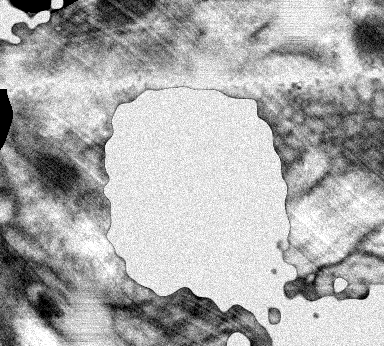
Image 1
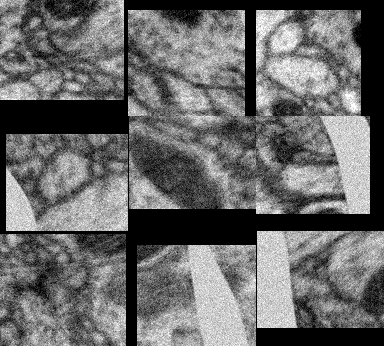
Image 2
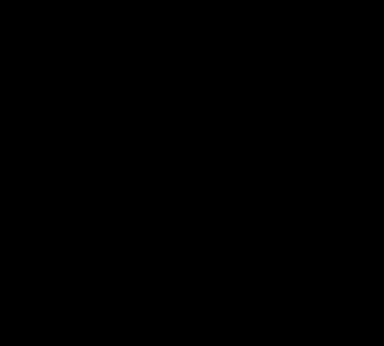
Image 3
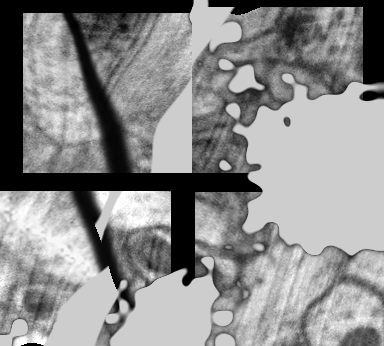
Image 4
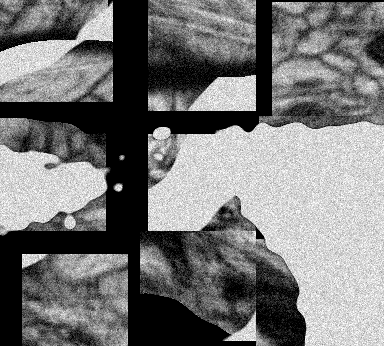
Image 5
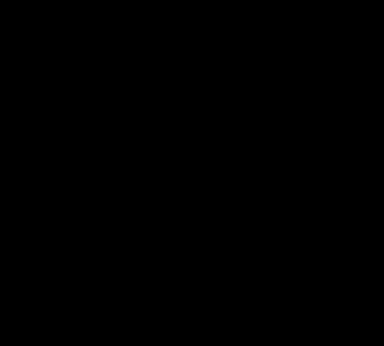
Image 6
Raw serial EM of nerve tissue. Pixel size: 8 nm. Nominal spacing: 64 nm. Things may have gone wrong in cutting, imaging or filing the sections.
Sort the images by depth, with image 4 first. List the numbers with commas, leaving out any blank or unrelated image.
4, 1, 2, 5

